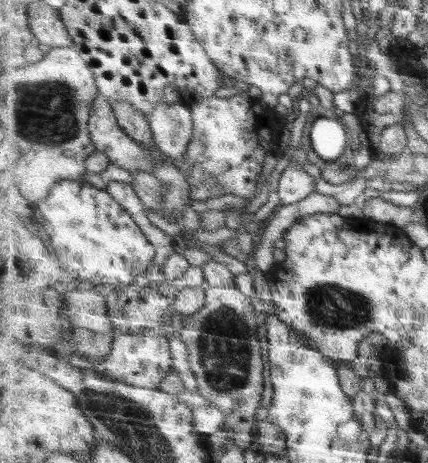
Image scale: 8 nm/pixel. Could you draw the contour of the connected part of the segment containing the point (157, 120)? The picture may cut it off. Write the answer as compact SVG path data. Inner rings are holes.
M160 104L155 107L154 114L149 115L148 119L152 122L156 142L161 150L171 156L174 162L187 160L187 151L194 140L195 123L194 112L191 108L181 104Z

